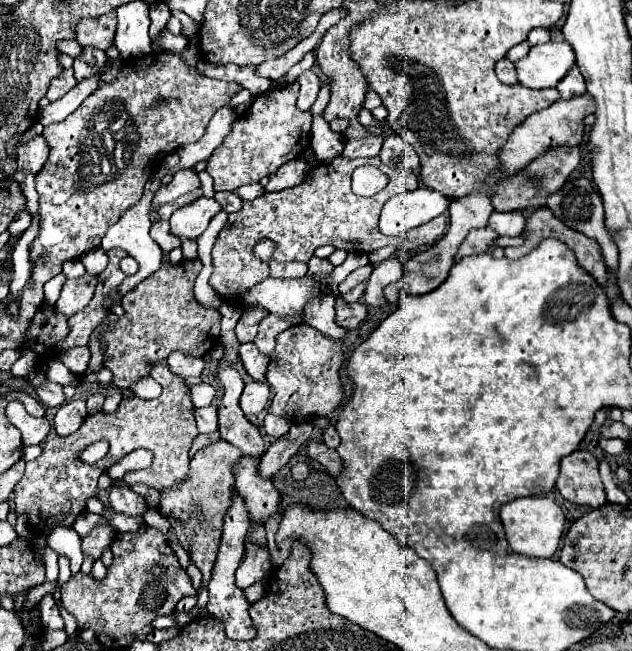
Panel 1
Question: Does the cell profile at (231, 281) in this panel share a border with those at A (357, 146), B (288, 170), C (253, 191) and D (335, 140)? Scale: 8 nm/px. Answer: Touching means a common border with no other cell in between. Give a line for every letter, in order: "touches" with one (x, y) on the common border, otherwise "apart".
A: touches (360, 157)
B: touches (291, 186)
C: touches (255, 198)
D: touches (329, 162)

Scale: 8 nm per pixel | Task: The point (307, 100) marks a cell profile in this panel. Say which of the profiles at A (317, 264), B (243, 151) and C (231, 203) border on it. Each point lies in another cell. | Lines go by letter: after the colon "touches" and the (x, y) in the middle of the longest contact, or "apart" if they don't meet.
A: apart
B: touches (297, 98)
C: apart

